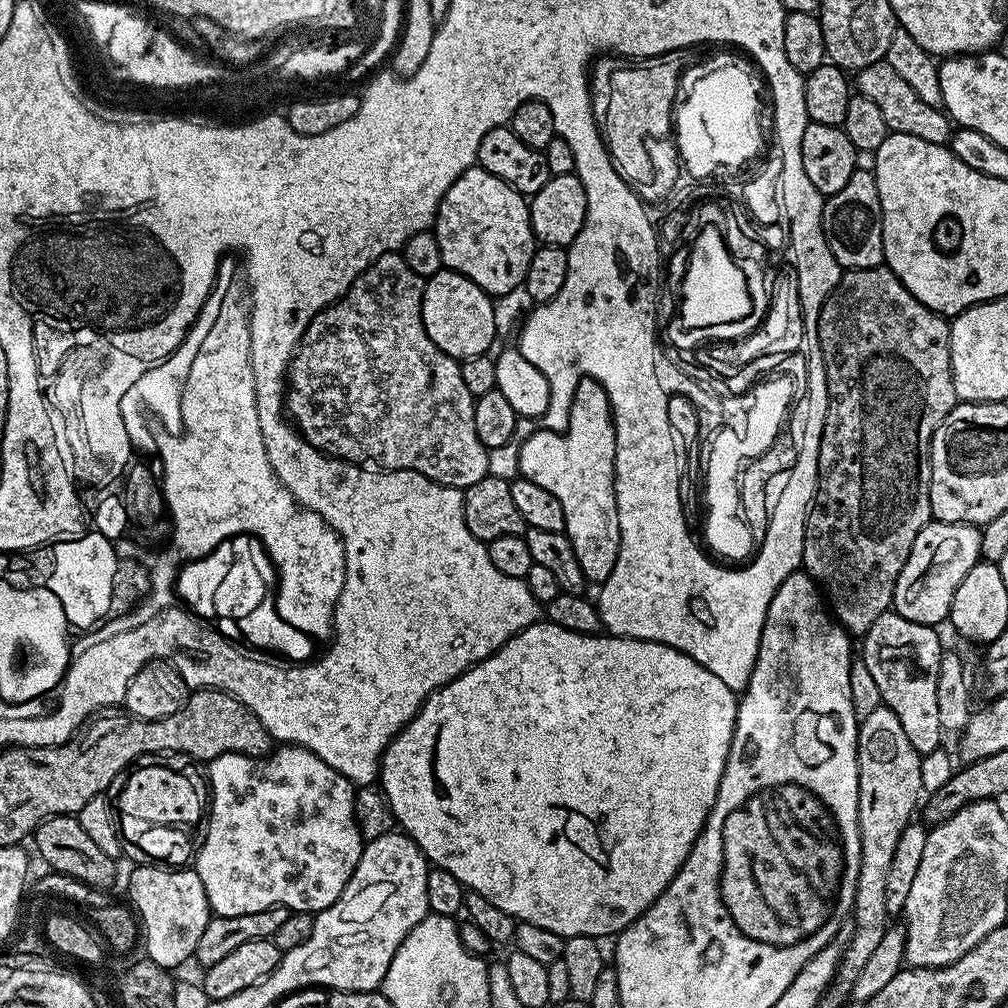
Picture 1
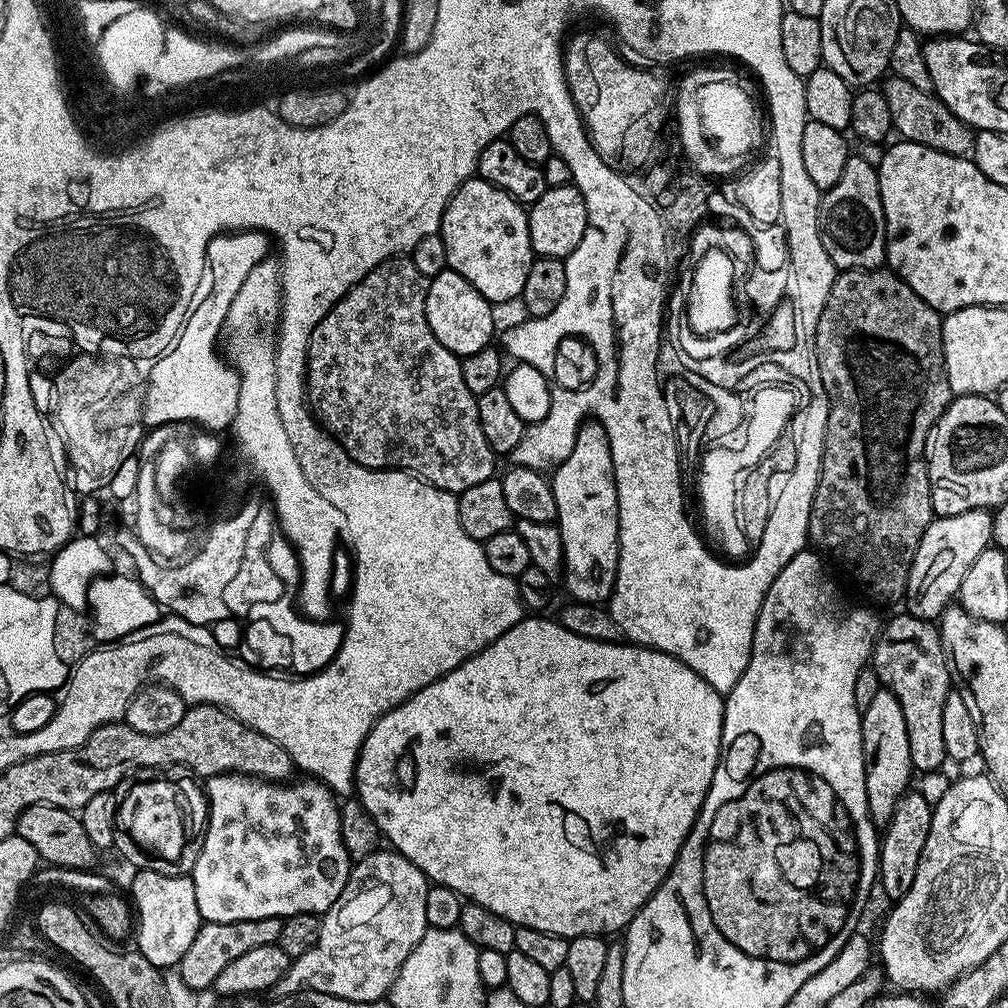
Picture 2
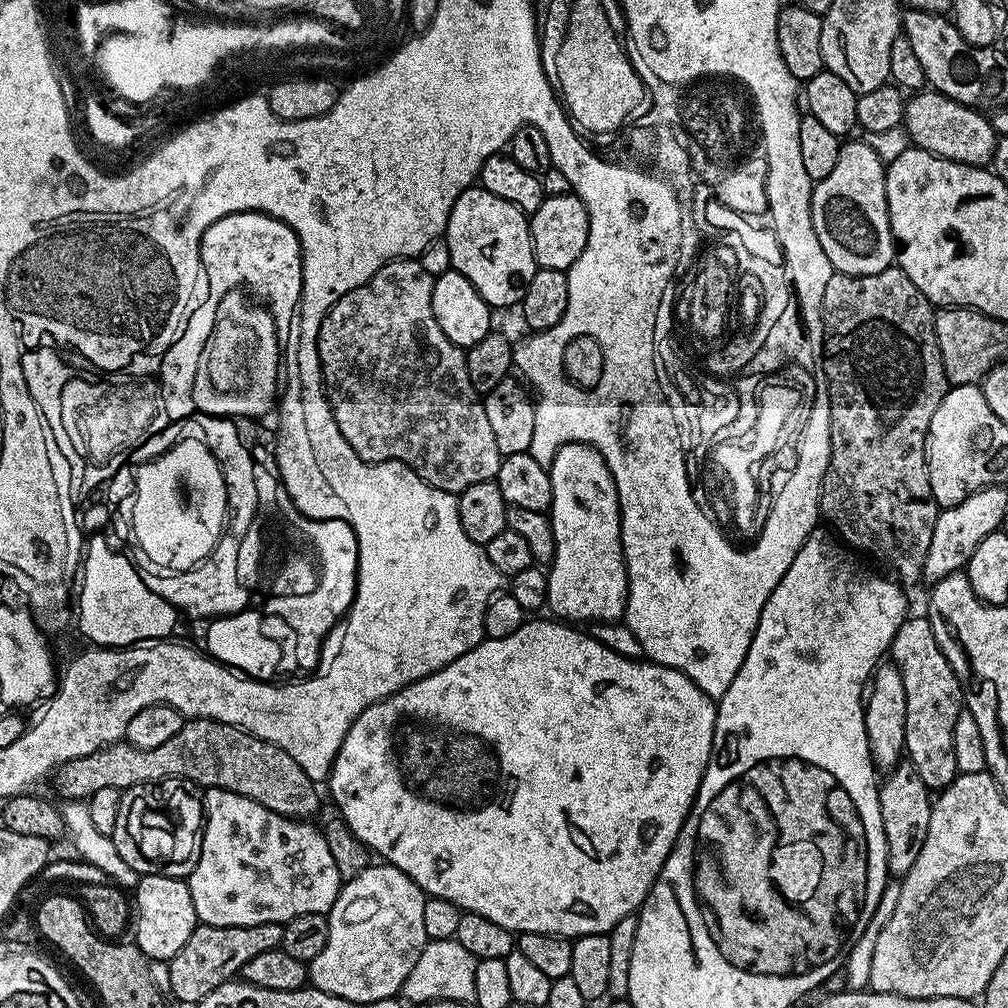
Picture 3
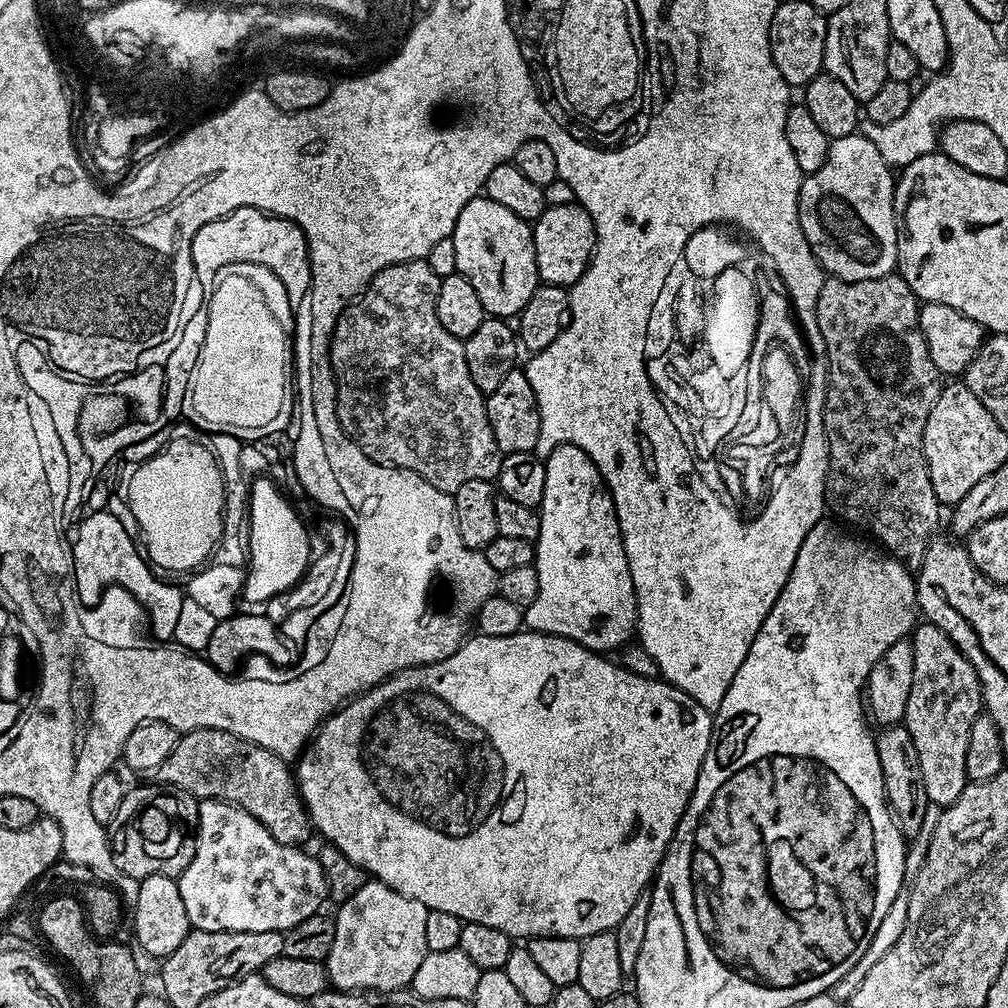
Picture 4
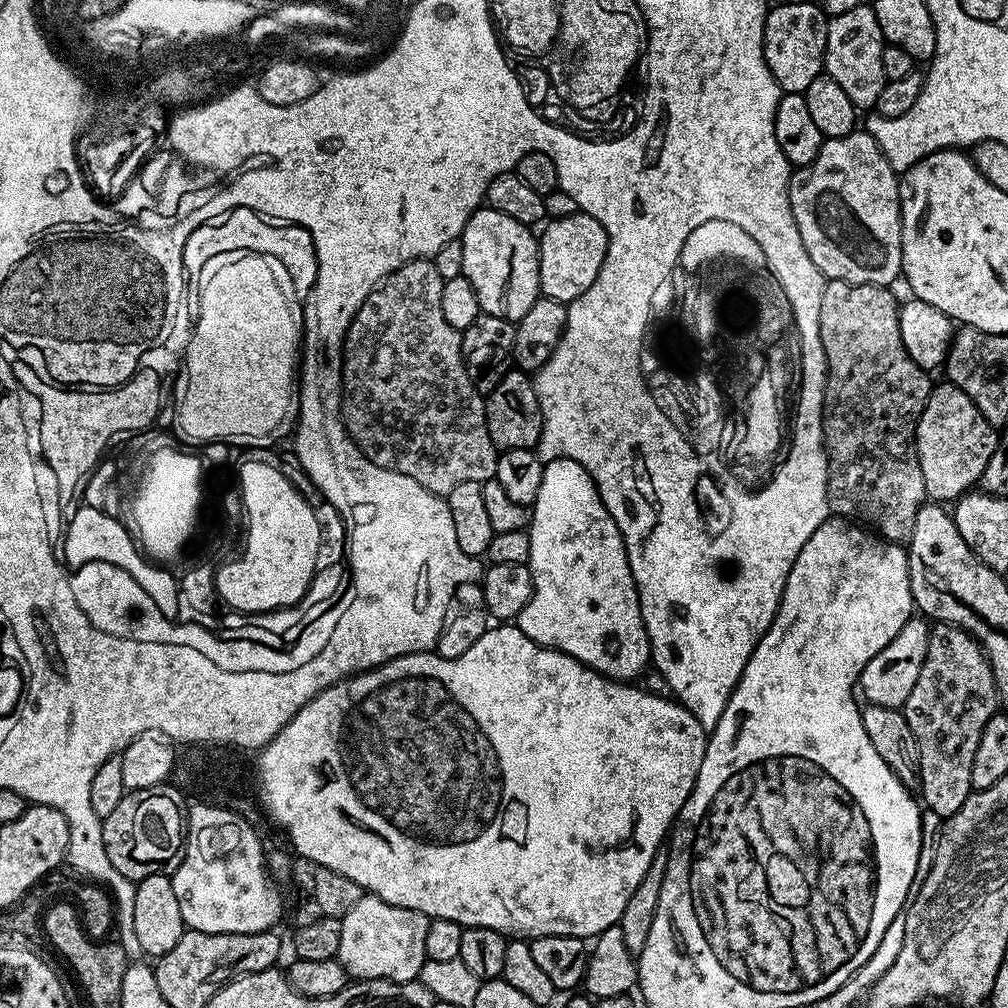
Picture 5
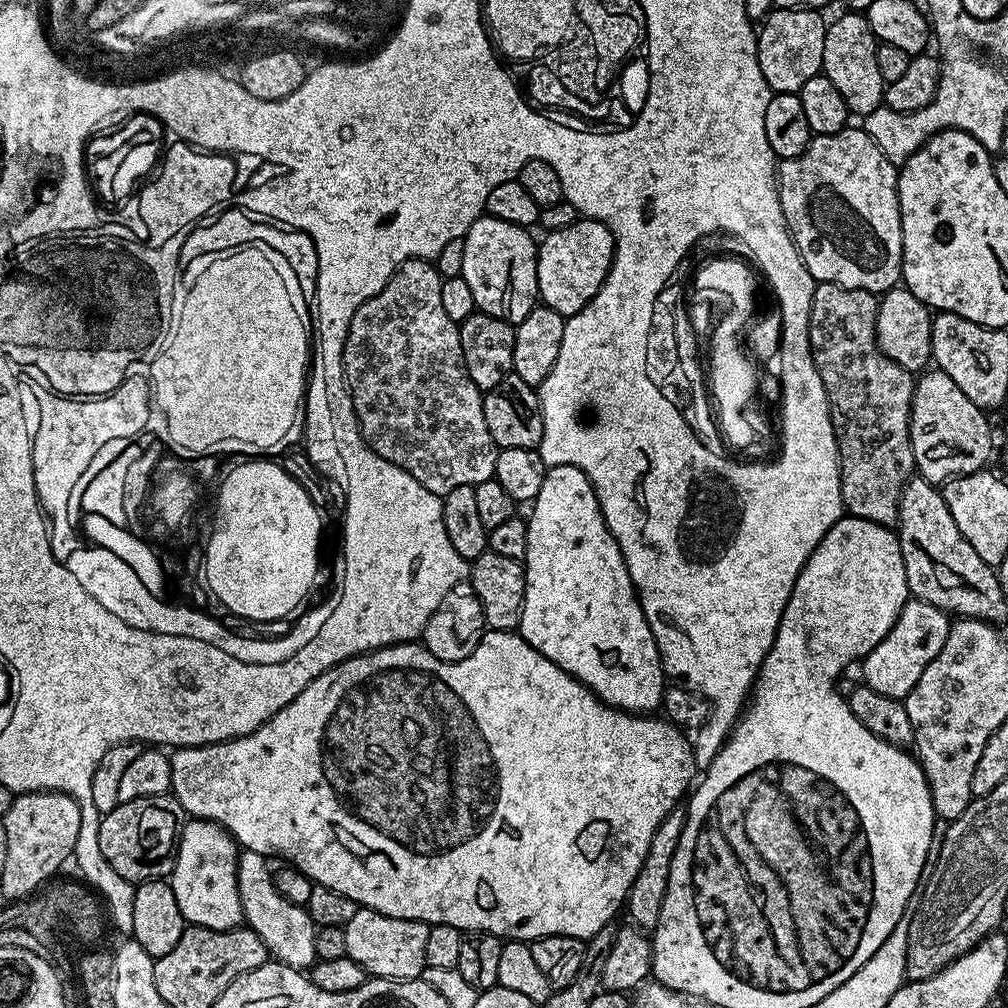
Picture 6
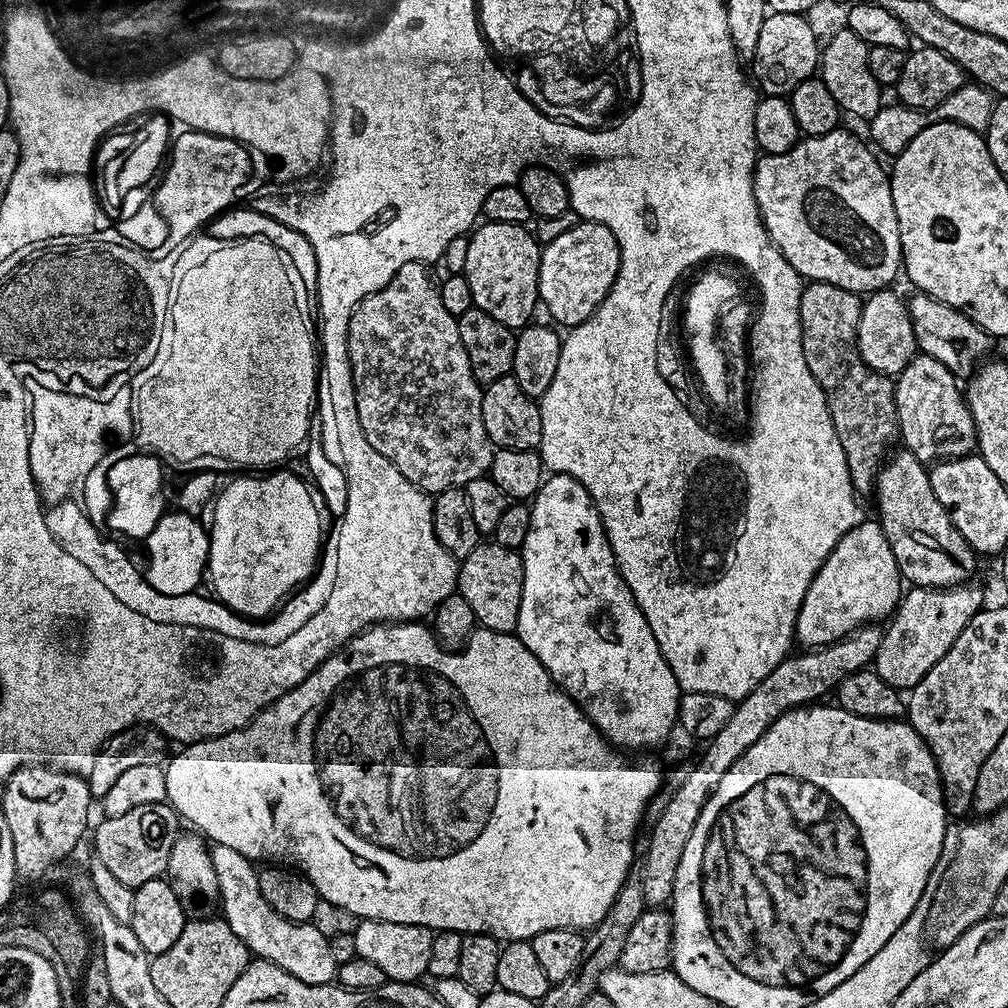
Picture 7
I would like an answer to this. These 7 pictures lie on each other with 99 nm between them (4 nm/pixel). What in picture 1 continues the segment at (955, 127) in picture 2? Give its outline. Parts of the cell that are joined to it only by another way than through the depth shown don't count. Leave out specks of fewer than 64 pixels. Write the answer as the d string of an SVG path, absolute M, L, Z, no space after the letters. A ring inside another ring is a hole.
M886 60L861 68L855 75L854 86L859 95L877 103L889 131L914 134L931 144L945 145L951 139L951 119L940 108L928 106L923 102L922 98L914 93L914 90L899 77L898 72Z

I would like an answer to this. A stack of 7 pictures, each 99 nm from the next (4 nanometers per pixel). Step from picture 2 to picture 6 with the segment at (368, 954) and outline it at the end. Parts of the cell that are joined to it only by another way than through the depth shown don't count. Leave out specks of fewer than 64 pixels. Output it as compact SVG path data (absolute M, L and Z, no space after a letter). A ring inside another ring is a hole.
M357 907L354 918L345 924L348 956L362 966L369 977L382 980L414 980L423 977L426 967L426 934L429 925L406 918L390 918L369 908Z

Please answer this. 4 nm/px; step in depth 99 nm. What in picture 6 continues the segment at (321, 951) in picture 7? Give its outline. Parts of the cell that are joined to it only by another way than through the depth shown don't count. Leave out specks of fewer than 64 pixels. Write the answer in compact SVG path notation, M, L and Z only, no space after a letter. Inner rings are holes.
M244 850L239 853L236 861L236 877L238 878L238 894L240 895L242 910L244 911L244 924L256 932L258 938L265 944L269 953L279 963L289 964L291 968L301 970L311 969L312 965L318 959L316 955L316 934L318 926L310 918L307 907L292 904L280 893L274 883L273 869L271 867L268 869L268 864L269 861L266 857L257 852Z

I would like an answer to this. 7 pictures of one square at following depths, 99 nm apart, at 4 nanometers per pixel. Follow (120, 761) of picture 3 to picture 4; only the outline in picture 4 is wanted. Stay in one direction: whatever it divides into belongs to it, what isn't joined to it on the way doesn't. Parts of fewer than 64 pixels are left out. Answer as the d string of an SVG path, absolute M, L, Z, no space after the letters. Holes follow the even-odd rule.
M195 728L193 732L183 733L177 739L174 750L170 750L170 758L166 758L166 762L156 768L154 780L157 784L169 784L178 790L186 790L186 794L196 797L197 801L221 800L238 806L258 818L258 822L262 822L262 826L266 826L266 830L270 830L270 834L274 834L274 838L286 846L307 845L307 840L314 836L312 820L304 809L289 761L276 752L266 750L246 738L238 738L226 730Z

